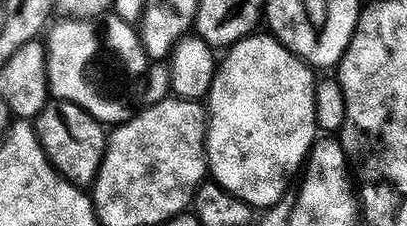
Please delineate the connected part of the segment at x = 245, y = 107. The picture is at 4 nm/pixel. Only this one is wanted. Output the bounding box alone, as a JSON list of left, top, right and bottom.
[206,33,320,209]

